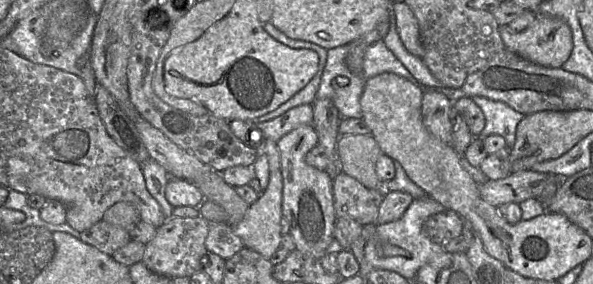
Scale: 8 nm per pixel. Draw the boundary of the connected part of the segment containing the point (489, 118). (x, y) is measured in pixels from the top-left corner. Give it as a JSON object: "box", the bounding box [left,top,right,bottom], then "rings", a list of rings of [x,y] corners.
{"box":[470,97,525,149],"rings":[[[470,97],[483,111],[485,126],[477,136],[484,140],[489,135],[502,136],[506,141],[507,148],[511,149],[516,140],[516,128],[525,114],[514,110],[502,101],[495,101],[486,97]]]}

